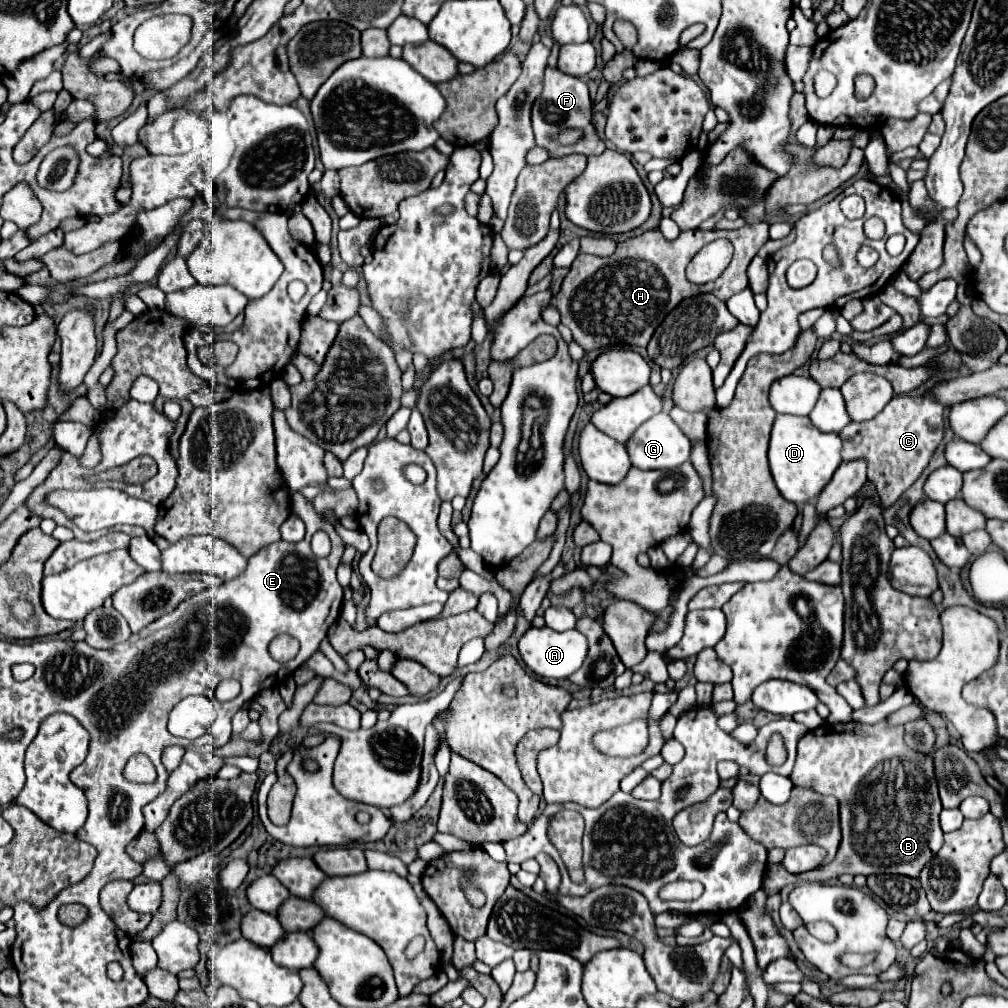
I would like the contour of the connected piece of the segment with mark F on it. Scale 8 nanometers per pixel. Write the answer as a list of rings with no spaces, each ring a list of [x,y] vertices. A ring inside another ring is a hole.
[[[545,68],[545,78],[543,78],[543,92],[537,96],[537,100],[533,102],[531,108],[531,122],[533,122],[533,132],[535,132],[535,144],[545,148],[549,152],[549,158],[561,158],[561,156],[569,156],[569,154],[603,154],[605,152],[605,144],[603,140],[597,136],[595,126],[591,124],[591,100],[589,100],[589,88],[581,78],[569,76],[559,72],[557,68]],[[567,128],[579,128],[585,132],[585,138],[581,138],[577,144],[573,146],[559,146],[555,142],[549,140],[549,134],[557,134],[561,130]]]

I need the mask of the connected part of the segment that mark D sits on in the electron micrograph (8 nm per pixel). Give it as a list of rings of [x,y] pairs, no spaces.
[[[777,414],[771,430],[769,466],[779,492],[793,504],[801,506],[819,496],[833,472],[841,464],[841,438],[835,432],[817,430],[807,416]]]

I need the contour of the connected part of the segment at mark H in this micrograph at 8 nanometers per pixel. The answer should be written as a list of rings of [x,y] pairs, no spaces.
[[[753,224],[753,226],[743,226],[739,230],[735,230],[735,254],[733,260],[729,264],[729,268],[713,282],[707,284],[691,284],[685,278],[685,266],[687,262],[709,242],[717,240],[717,238],[727,238],[729,232],[727,230],[687,230],[681,232],[679,238],[675,240],[665,240],[663,234],[659,230],[653,232],[645,232],[641,236],[633,236],[627,238],[625,242],[621,242],[617,246],[617,252],[611,258],[599,258],[599,256],[591,256],[591,254],[579,254],[575,258],[575,262],[571,264],[569,274],[563,280],[563,286],[559,290],[557,296],[553,296],[551,304],[559,308],[561,312],[561,322],[573,332],[573,338],[577,340],[577,344],[589,352],[589,350],[615,350],[615,348],[625,348],[625,346],[647,346],[647,342],[651,340],[655,328],[659,326],[659,322],[663,322],[663,318],[683,300],[689,296],[697,296],[697,294],[715,294],[719,300],[727,300],[733,294],[741,292],[743,288],[747,288],[747,266],[753,260],[753,256],[759,252],[759,248],[769,240],[769,226],[767,224]]]

